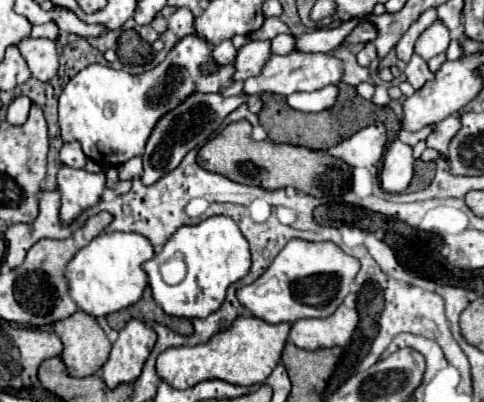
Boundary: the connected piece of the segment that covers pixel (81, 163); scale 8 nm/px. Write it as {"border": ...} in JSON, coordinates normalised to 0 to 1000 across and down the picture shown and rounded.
{"border":[[[163,353],[130,358],[122,393],[126,393],[126,403],[130,403],[134,413],[147,413],[147,418],[176,418],[176,403],[180,403],[180,388],[171,383]]]}

